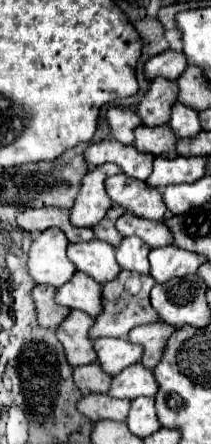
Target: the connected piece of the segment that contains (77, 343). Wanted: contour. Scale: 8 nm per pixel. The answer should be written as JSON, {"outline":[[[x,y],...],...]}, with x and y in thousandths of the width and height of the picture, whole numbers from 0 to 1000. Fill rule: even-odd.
{"outline":[[[341,700],[265,741],[265,759],[284,764],[313,809],[341,827],[427,822],[455,813],[455,795],[436,786],[436,764],[417,759],[417,741],[436,736],[436,714],[379,700]]]}

